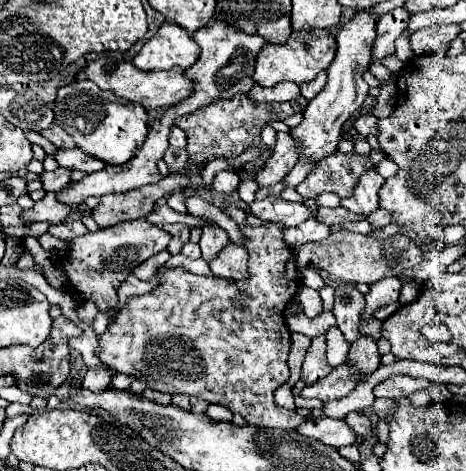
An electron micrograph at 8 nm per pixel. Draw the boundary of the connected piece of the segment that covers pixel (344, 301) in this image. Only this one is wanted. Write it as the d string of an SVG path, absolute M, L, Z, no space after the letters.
M340 286L336 288L336 302L334 302L334 316L338 322L338 328L342 330L346 342L354 342L358 338L360 330L360 314L364 312L364 296L354 286Z

